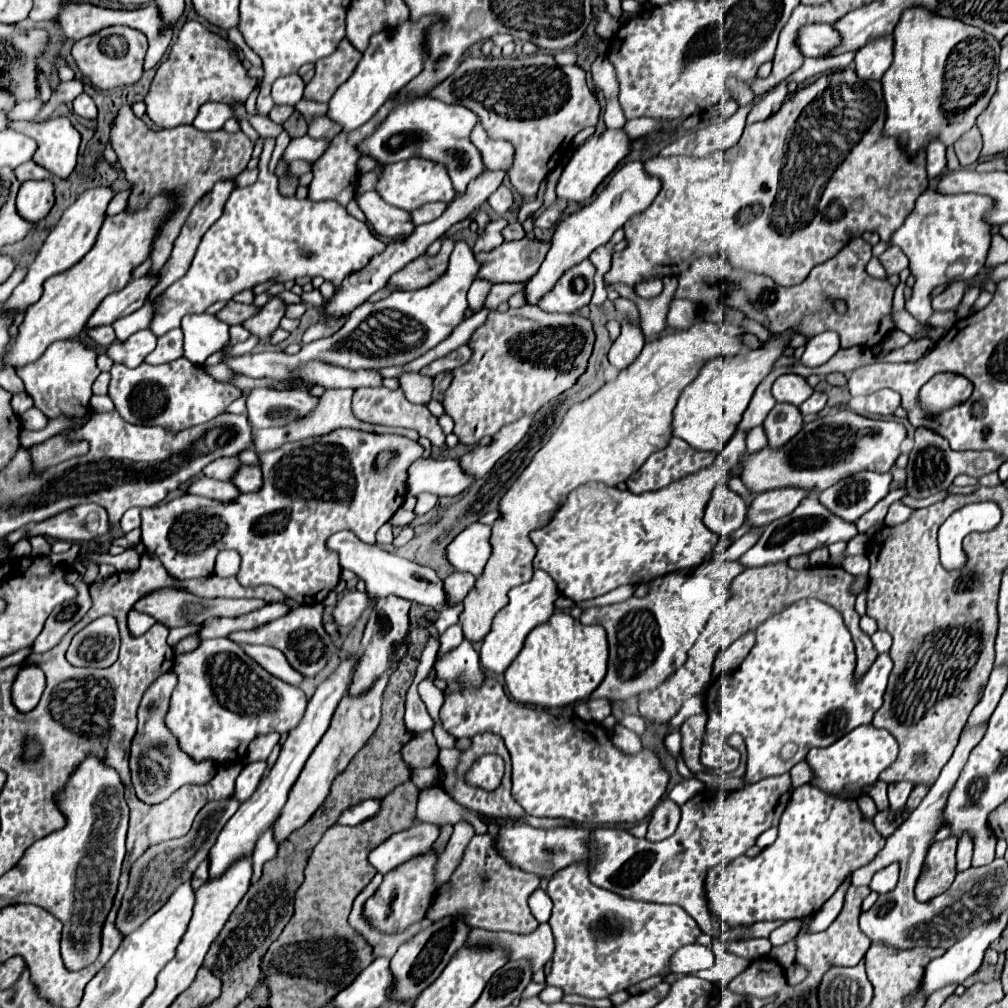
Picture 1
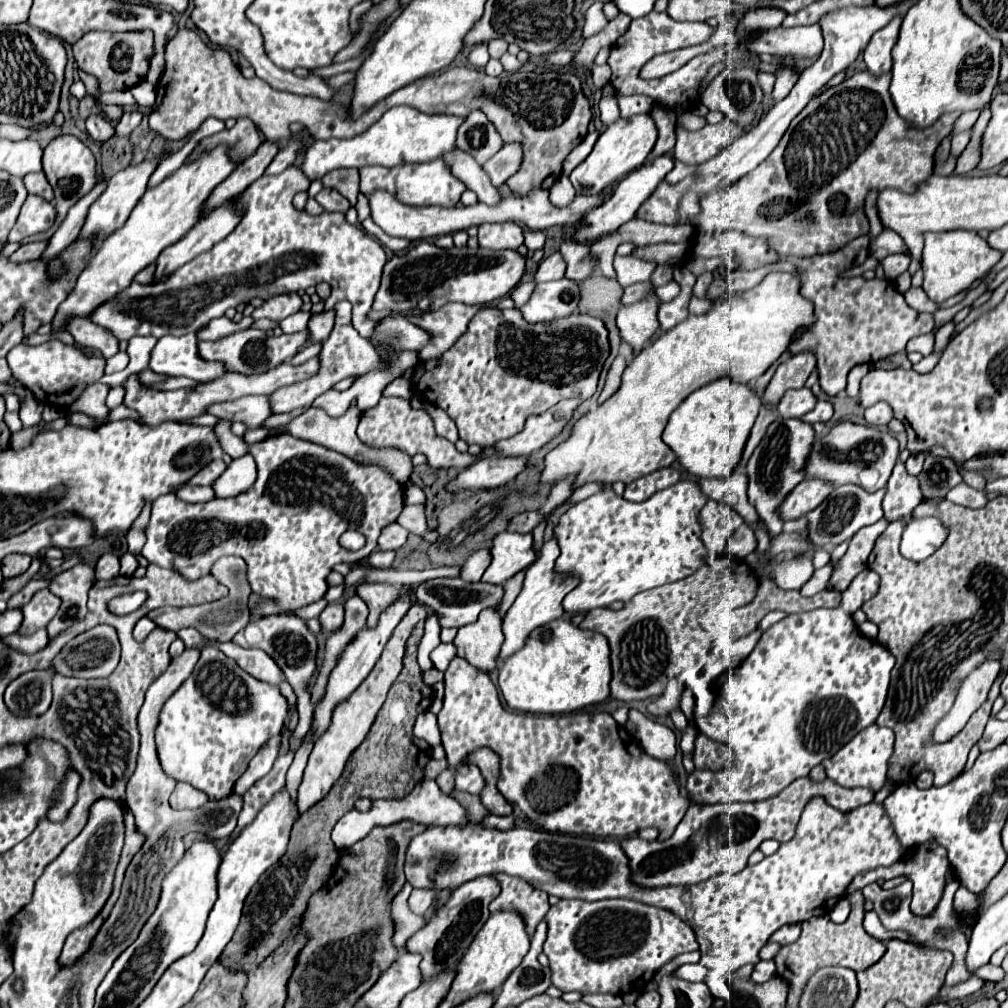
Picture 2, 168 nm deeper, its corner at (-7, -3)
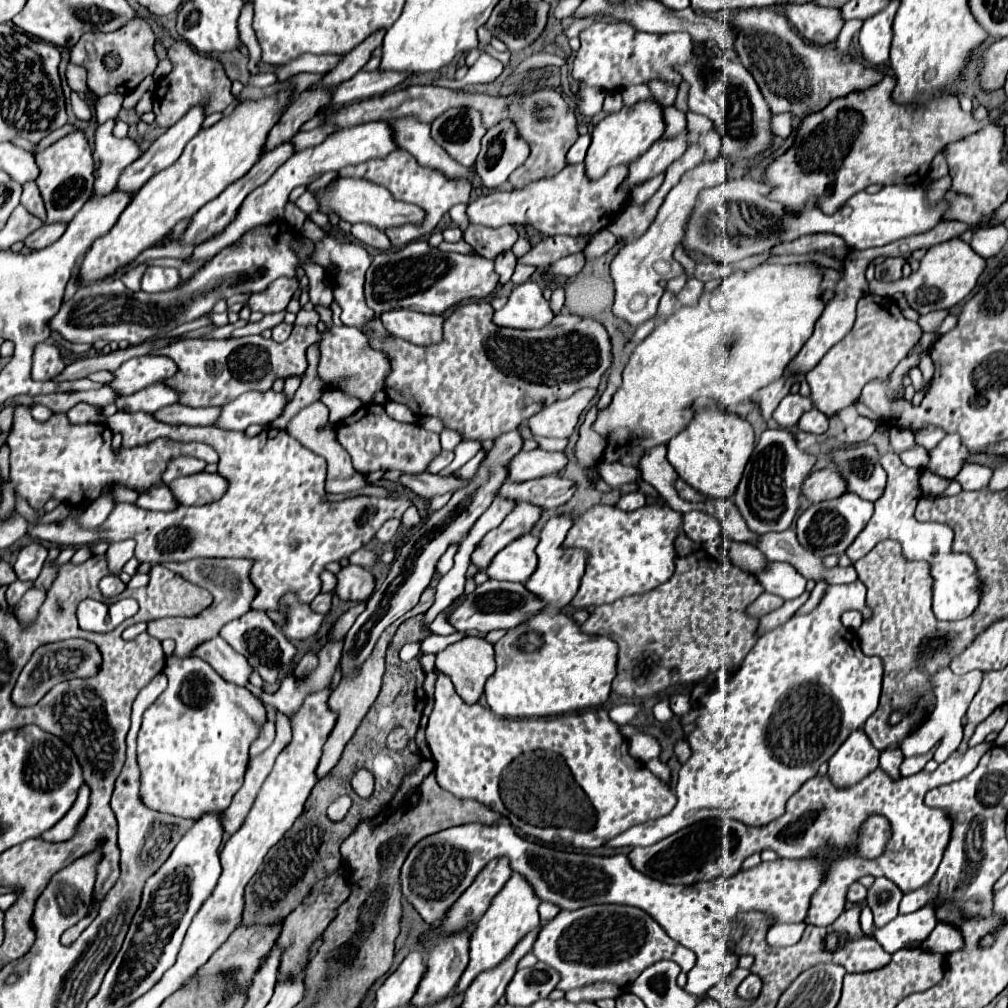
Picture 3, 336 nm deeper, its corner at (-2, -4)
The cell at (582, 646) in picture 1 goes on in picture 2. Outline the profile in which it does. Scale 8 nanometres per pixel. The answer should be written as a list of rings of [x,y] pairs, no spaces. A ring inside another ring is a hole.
[[[555,619],[537,627],[527,637],[523,649],[513,653],[509,661],[503,661],[497,687],[505,703],[515,711],[555,715],[605,701],[609,697],[609,681],[611,663],[607,639],[595,631],[583,631],[565,619]]]

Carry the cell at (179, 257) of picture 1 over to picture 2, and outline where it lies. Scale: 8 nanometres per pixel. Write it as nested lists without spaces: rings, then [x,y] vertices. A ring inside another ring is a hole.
[[[263,141],[263,143],[257,147],[257,151],[255,151],[249,159],[245,159],[245,161],[213,191],[213,195],[211,195],[211,197],[207,199],[207,203],[205,203],[205,211],[203,211],[203,213],[209,213],[211,209],[219,207],[219,205],[225,203],[227,199],[239,195],[243,189],[247,189],[247,185],[251,185],[253,181],[257,181],[257,179],[265,173],[269,161],[271,161],[277,153],[279,153],[279,147],[277,147],[275,141]]]

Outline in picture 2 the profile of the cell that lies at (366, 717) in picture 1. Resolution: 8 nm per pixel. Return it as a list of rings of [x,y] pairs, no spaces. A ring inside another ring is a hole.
[[[413,603],[413,607],[407,611],[407,615],[403,617],[403,621],[395,627],[395,633],[391,635],[391,641],[387,641],[387,649],[383,649],[375,669],[367,675],[367,679],[355,689],[355,693],[351,693],[351,697],[347,697],[345,701],[341,701],[331,715],[331,723],[327,727],[327,731],[315,741],[315,747],[309,755],[309,763],[305,767],[305,775],[303,781],[299,785],[299,797],[297,797],[297,807],[299,813],[307,811],[311,805],[315,805],[317,801],[321,801],[327,791],[331,789],[331,785],[341,777],[343,767],[349,759],[349,755],[359,747],[359,743],[365,739],[365,735],[369,733],[377,711],[381,709],[381,705],[385,703],[387,691],[393,685],[393,681],[397,679],[397,675],[401,673],[403,667],[403,651],[405,651],[405,641],[411,635],[411,629],[417,621],[423,621],[427,617],[427,609],[421,603]]]

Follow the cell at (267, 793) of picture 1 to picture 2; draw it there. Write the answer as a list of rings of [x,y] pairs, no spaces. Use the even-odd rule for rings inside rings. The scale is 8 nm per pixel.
[[[401,591],[399,597],[397,597],[397,601],[393,601],[393,603],[379,615],[377,625],[375,625],[375,627],[363,627],[363,629],[357,633],[357,637],[345,647],[345,651],[341,653],[341,659],[337,661],[335,669],[333,669],[331,675],[329,675],[329,683],[327,683],[327,689],[325,689],[325,697],[323,697],[323,701],[315,707],[315,715],[313,715],[315,737],[313,737],[313,739],[317,739],[317,737],[327,729],[327,723],[331,721],[331,713],[333,713],[335,705],[337,705],[339,701],[345,701],[345,697],[349,697],[349,695],[361,685],[361,681],[365,681],[367,673],[371,673],[371,669],[375,667],[375,661],[379,659],[385,643],[389,641],[389,637],[391,637],[391,633],[393,633],[393,629],[397,627],[397,623],[403,619],[403,615],[409,611],[411,605],[413,605],[413,601],[411,601],[411,591],[405,591],[405,593]]]

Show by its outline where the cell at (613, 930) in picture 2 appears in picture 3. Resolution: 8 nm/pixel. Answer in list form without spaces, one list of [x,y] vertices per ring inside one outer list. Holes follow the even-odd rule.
[[[618,904],[584,906],[574,912],[560,910],[552,920],[540,926],[532,952],[540,962],[552,966],[560,974],[558,988],[564,992],[596,982],[614,982],[626,988],[644,968],[658,960],[674,960],[684,972],[696,962],[696,954],[672,940],[644,910]]]

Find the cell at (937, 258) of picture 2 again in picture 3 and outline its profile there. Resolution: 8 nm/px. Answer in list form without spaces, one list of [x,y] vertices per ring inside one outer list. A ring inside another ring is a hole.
[[[952,238],[930,246],[920,260],[918,272],[912,272],[908,278],[900,278],[898,282],[872,282],[870,292],[904,292],[912,308],[916,308],[920,314],[928,314],[932,310],[952,308],[960,300],[964,300],[976,286],[976,280],[984,272],[984,268],[986,260],[974,254],[968,242],[964,242],[962,238]]]

